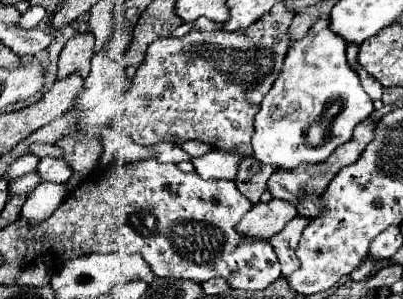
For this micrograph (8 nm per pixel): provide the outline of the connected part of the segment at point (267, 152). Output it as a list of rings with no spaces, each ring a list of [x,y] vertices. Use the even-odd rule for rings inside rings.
[[[319,19],[301,41],[289,47],[281,75],[261,101],[261,111],[255,117],[255,133],[251,139],[253,157],[263,165],[275,165],[283,171],[293,171],[299,163],[323,163],[341,143],[351,139],[355,125],[367,119],[371,111],[371,97],[363,91],[359,75],[347,65],[345,41],[335,37],[335,33],[329,33],[327,19]],[[331,103],[339,107],[339,113],[329,125],[327,143],[313,149],[313,145],[307,143],[307,129],[323,117]]]

